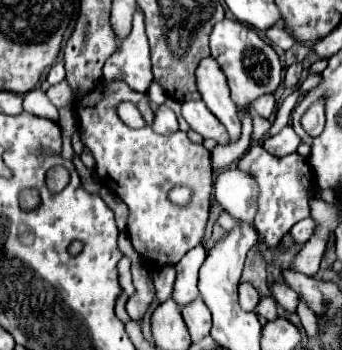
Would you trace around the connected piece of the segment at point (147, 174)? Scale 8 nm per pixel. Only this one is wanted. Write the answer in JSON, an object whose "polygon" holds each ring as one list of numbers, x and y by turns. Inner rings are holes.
{"polygon":[[97,79,91,93,77,97,73,109,79,119,79,137,95,157,95,173,103,187,113,189,115,195,129,207,127,233,137,249,151,265,175,265,195,245,201,243,209,215,209,197,213,189,209,151,195,145,183,131,171,135,157,135,151,129,153,111,145,93,135,93,123,81],[131,101,141,111,147,127,131,129,115,113,117,103],[173,185,191,185,191,203,185,207,173,205,169,191]]}

